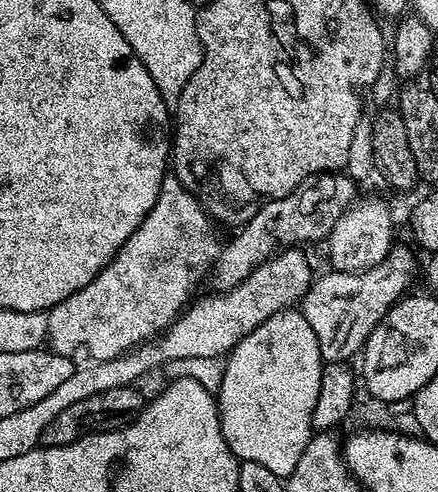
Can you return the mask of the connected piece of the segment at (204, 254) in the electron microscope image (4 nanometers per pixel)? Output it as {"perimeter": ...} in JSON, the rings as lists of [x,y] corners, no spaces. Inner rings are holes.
{"perimeter":[[[173,175],[165,177],[152,211],[148,211],[144,223],[132,231],[122,250],[100,270],[92,283],[80,287],[80,291],[68,295],[68,299],[47,312],[45,340],[49,348],[65,357],[74,355],[77,349],[83,349],[84,352],[91,353],[89,356],[93,360],[107,361],[156,338],[187,308],[191,300],[190,288],[201,277],[203,280],[209,274],[210,266],[220,252],[217,231],[219,232],[215,222],[202,210],[202,204],[179,183],[178,178]]]}

